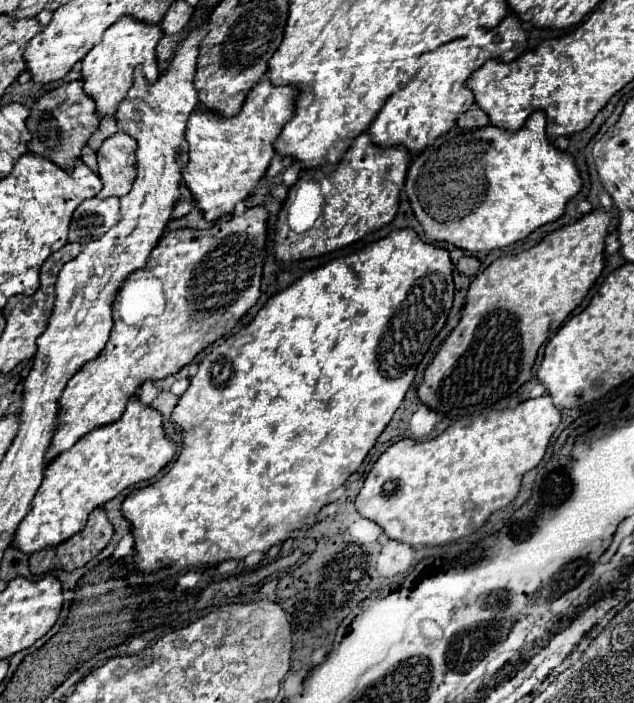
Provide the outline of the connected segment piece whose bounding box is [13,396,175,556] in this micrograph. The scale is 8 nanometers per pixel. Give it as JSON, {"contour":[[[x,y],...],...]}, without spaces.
{"contour":[[[133,396],[119,422],[91,430],[71,450],[59,454],[45,470],[45,478],[31,502],[31,510],[23,518],[13,546],[27,556],[33,552],[59,546],[85,528],[87,516],[113,500],[125,488],[153,478],[171,462],[175,444],[163,432],[163,418],[157,410],[141,404]]]}

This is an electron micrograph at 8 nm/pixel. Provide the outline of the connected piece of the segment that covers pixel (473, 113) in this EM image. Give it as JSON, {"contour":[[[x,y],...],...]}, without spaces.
{"contour":[[[475,104],[465,114],[461,114],[461,118],[457,118],[459,128],[483,128],[487,124],[489,124],[489,120],[487,120],[485,112],[479,110]]]}

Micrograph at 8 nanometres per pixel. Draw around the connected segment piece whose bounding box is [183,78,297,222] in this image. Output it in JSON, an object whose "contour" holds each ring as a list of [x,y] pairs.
{"contour":[[[263,78],[251,88],[243,108],[233,118],[221,118],[219,114],[207,110],[197,110],[191,114],[185,132],[189,162],[183,168],[183,182],[191,190],[193,200],[207,222],[221,216],[231,216],[235,204],[245,200],[265,176],[267,166],[275,156],[273,142],[277,140],[287,118],[293,116],[293,98],[297,98],[297,90],[291,86],[277,88]]]}

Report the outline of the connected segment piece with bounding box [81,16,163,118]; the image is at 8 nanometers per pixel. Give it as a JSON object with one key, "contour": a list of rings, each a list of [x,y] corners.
{"contour":[[[121,18],[117,20],[103,36],[103,40],[91,48],[91,52],[83,58],[83,68],[81,68],[81,80],[85,84],[87,96],[95,100],[97,114],[103,116],[115,116],[117,106],[121,100],[125,100],[129,88],[133,86],[133,70],[141,64],[145,68],[145,74],[149,76],[149,82],[155,82],[159,72],[157,72],[157,58],[155,58],[155,46],[159,38],[163,36],[159,26],[149,26],[143,22],[137,22],[135,18]]]}

